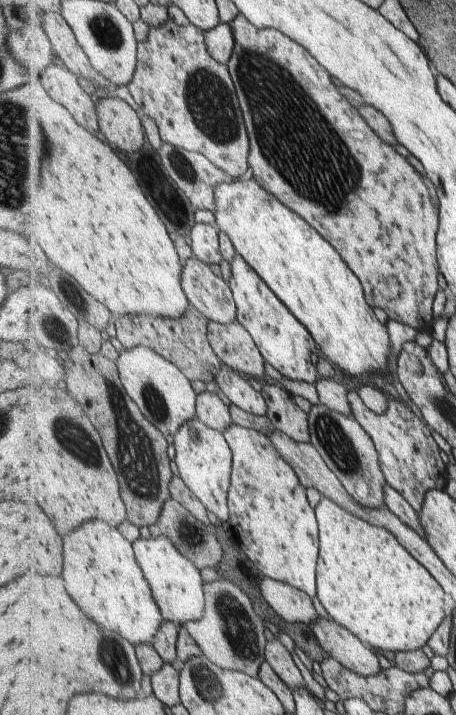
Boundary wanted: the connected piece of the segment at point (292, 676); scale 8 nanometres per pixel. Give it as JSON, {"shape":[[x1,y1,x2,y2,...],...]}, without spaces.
{"shape":[[276,639,272,642,267,642,266,659,293,691,295,689,309,688,305,678,303,678,303,674,301,674,301,670,295,664,291,652,281,642]]}

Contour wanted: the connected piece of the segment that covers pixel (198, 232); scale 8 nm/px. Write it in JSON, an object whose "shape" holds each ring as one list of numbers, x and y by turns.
{"shape":[[197,223,190,236,191,249,197,258,207,264,221,264,224,256,220,247,219,228,217,225]]}

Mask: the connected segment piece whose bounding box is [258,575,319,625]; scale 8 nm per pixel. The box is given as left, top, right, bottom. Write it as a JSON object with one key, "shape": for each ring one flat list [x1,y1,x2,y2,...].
{"shape":[[263,575,258,588,274,612,289,623,309,625,319,618,311,596,292,584]]}

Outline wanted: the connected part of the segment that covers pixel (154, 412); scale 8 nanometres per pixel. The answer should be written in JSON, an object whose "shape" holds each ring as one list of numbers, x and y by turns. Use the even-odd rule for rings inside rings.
{"shape":[[147,347,124,349,117,360,120,379,140,411,166,435,175,436,186,422,197,418,198,394,186,374,167,357]]}

